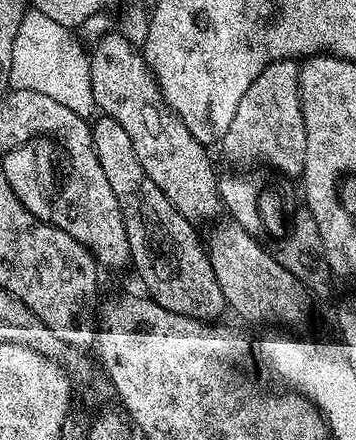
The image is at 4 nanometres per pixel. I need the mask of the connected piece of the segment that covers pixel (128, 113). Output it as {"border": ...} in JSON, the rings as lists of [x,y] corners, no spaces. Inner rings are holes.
{"border":[[[111,31],[95,43],[94,49],[92,45],[89,54],[94,104],[105,116],[116,119],[116,123],[124,127],[128,139],[132,139],[132,151],[136,151],[136,159],[140,159],[140,167],[144,167],[144,175],[164,191],[168,203],[172,203],[184,219],[192,223],[213,222],[223,208],[218,194],[219,176],[206,154],[209,153],[207,146],[199,143],[166,106],[158,80],[146,66],[139,46],[124,39],[121,33]]]}

